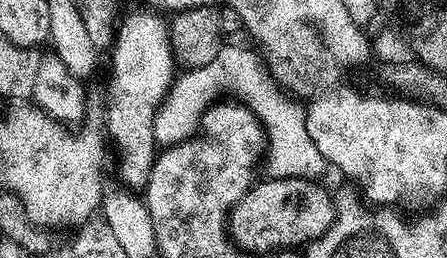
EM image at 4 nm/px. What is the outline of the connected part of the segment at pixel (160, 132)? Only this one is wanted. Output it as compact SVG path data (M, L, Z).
M225 44L218 51L218 55L214 55L210 63L206 63L206 67L181 72L181 77L179 74L173 80L168 94L156 108L154 135L157 146L177 145L179 141L195 138L201 128L204 113L211 109L219 98L216 96L219 93L229 93L232 96L229 98L245 105L264 129L268 177L323 178L326 162L322 151L314 147L314 139L310 139L310 131L306 131L305 106L299 105L294 98L287 97L280 90L279 83L272 78L273 70L265 64L261 54L256 53L251 53L240 45Z

